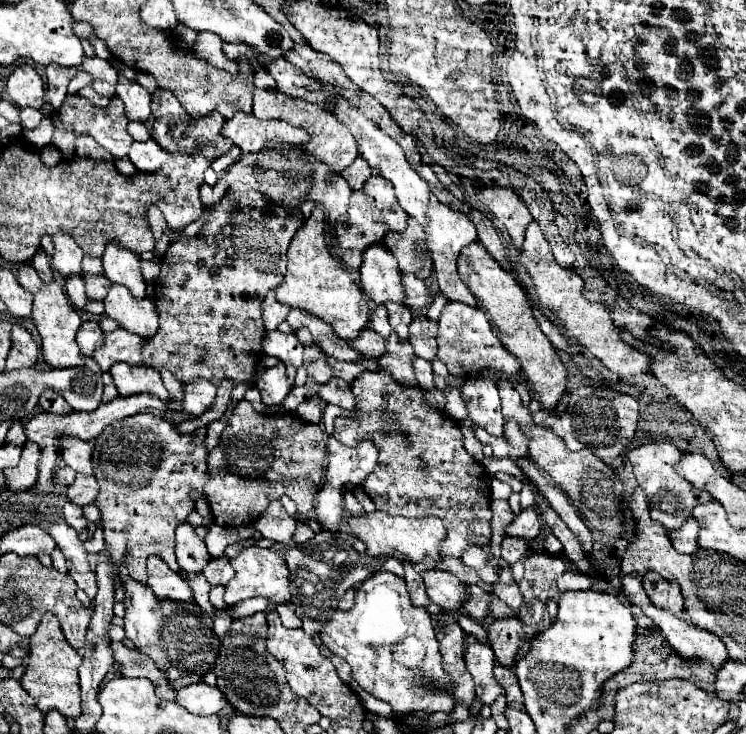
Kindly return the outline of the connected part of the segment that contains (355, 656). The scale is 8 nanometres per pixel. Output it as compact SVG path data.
M378 571L368 577L356 589L354 607L348 611L336 609L330 623L324 627L320 635L322 643L332 649L334 655L346 659L352 667L354 681L376 699L386 701L396 715L408 713L450 713L454 709L454 695L452 695L452 679L442 667L442 657L438 651L438 639L432 625L432 617L424 607L414 607L408 597L408 589L404 579L394 573Z

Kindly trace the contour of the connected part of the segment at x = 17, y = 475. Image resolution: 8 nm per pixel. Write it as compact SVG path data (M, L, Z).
M26 441L20 463L12 469L6 469L6 485L12 491L30 489L38 479L38 463L40 463L40 449L32 441Z

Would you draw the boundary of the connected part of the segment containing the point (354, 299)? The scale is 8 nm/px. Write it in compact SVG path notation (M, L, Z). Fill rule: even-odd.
M310 217L298 229L288 247L288 271L284 281L276 287L276 299L288 307L304 309L310 315L326 321L334 333L344 339L356 339L360 331L368 325L368 303L356 285L350 271L342 269L340 263L328 253L324 241L324 217Z

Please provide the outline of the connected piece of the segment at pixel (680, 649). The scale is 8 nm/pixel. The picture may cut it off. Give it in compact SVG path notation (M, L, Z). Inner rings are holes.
M654 609L650 617L656 621L656 627L664 633L672 649L684 659L706 661L714 669L720 669L728 661L726 645L718 635L704 631L700 627L688 627L688 623L672 613Z

